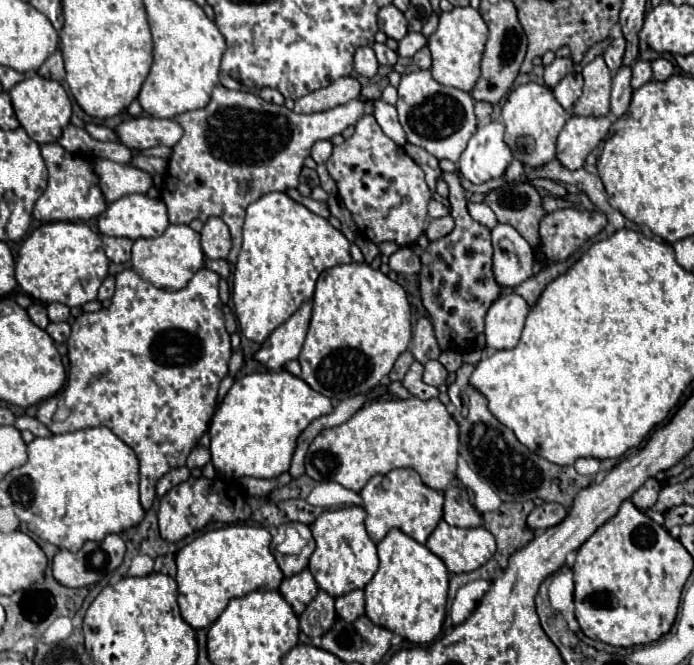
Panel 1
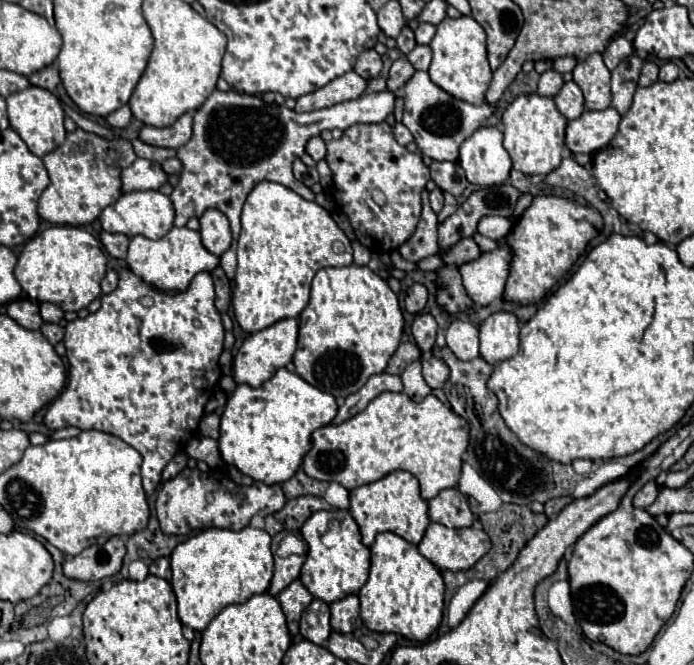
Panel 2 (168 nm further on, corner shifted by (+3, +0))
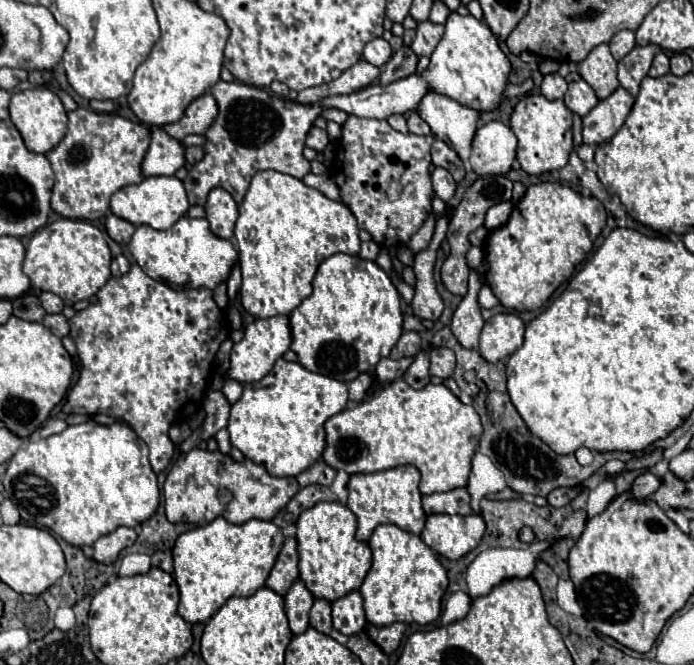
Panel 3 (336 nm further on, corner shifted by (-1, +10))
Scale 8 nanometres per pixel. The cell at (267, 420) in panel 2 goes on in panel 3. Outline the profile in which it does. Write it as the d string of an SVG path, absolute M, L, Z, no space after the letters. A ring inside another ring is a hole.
M279 359L271 373L265 375L257 383L243 385L241 399L231 405L231 417L229 417L229 433L231 433L231 445L237 447L247 459L255 463L263 463L269 471L269 475L275 477L295 477L307 467L311 467L325 451L325 421L337 413L341 413L347 407L347 385L343 381L337 381L333 377L325 377L319 373L311 373L299 363L291 363L285 359Z

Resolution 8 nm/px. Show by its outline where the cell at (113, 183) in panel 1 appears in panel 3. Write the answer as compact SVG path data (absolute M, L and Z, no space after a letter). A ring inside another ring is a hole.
M153 127L151 131L151 145L141 165L143 175L175 175L175 171L185 165L185 145L169 137L161 127Z

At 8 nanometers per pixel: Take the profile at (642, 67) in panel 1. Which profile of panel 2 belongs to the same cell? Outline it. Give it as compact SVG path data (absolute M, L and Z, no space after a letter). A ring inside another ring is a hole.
M645 61L643 69L641 69L641 77L639 77L637 83L639 83L641 87L649 87L651 83L657 81L657 71L659 71L659 67L657 67L653 61Z

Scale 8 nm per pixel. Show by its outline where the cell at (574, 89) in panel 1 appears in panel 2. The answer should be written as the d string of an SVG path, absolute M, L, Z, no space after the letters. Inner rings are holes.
M567 81L555 95L555 105L567 119L577 119L583 113L583 93L575 81Z

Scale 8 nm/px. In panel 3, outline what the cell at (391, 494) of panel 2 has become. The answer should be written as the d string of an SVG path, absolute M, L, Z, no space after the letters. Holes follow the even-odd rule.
M413 465L393 467L377 473L357 473L351 475L347 483L347 507L357 517L357 539L367 541L377 525L393 523L403 531L419 535L425 527L425 511L421 507L419 491L419 469Z

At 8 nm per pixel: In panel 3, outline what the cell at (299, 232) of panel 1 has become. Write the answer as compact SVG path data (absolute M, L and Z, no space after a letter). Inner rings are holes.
M271 169L259 171L251 179L247 195L239 205L235 241L243 273L241 303L255 317L289 315L311 295L311 281L323 259L335 253L359 253L357 219L349 207L291 175Z

